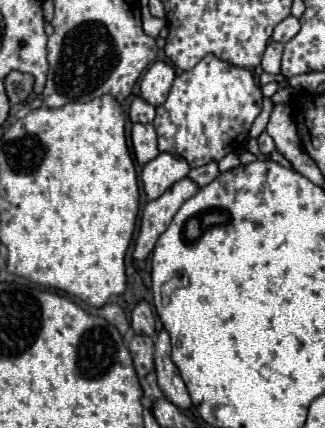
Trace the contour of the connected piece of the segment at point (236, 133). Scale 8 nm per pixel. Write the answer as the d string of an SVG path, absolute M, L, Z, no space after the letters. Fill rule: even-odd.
M207 54L195 68L177 74L167 102L157 108L153 126L159 136L159 152L183 156L191 168L221 160L245 146L249 128L261 112L261 102L261 88L247 68Z

